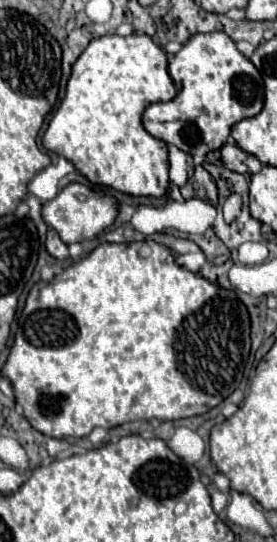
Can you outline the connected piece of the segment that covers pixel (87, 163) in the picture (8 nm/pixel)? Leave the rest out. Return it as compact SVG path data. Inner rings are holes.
M140 32L130 36L106 34L92 40L76 60L66 96L48 122L42 136L42 146L68 158L92 184L104 184L132 196L164 196L168 190L168 146L144 130L142 112L152 102L168 102L174 96L176 86L168 74L168 58L160 44L156 44L148 34Z

